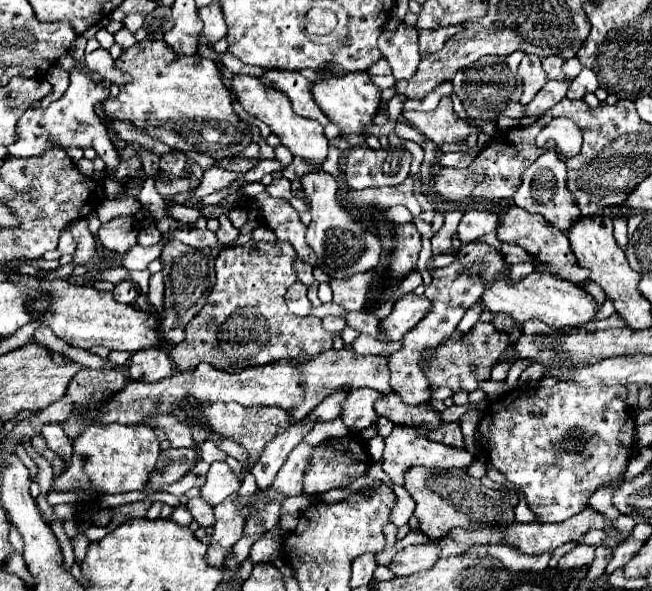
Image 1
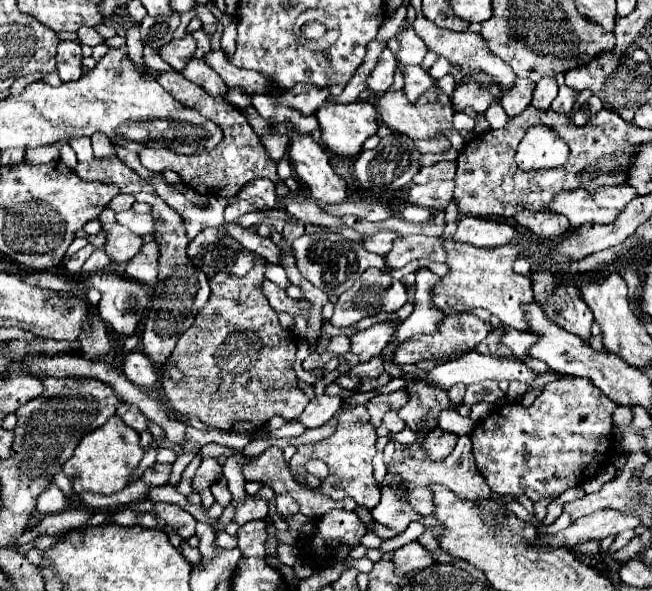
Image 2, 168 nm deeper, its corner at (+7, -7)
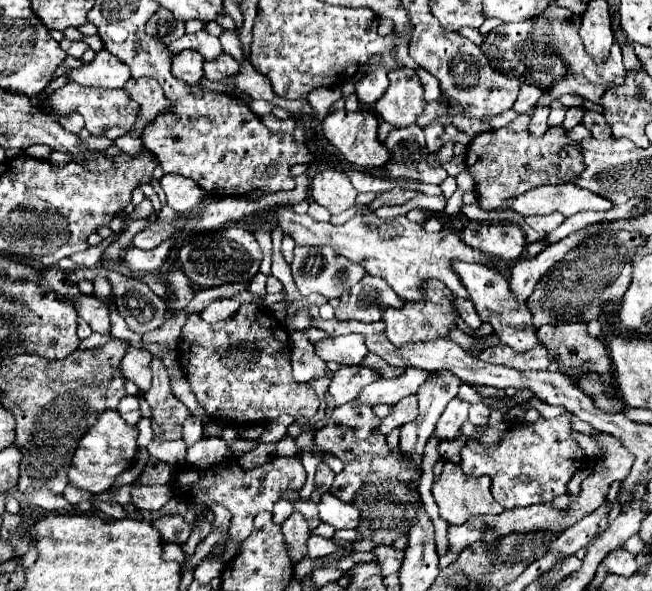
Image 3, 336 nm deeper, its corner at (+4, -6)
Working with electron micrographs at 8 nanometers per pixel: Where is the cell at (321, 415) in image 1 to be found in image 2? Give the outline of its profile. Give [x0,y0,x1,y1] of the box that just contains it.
[336,358,392,392]

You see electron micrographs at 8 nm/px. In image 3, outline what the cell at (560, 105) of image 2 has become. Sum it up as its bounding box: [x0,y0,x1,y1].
[547,99,567,127]

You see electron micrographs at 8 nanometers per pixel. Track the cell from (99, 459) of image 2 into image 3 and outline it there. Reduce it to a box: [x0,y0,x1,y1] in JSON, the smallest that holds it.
[69,411,137,495]

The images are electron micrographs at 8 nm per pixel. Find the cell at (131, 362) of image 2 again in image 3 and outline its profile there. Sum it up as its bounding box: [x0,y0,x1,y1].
[121,347,153,393]

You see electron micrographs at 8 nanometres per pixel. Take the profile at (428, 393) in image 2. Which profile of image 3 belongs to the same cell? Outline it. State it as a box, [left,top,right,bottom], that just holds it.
[435,397,469,439]

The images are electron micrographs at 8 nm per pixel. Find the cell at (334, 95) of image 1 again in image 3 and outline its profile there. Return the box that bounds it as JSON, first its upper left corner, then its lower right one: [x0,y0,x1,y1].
[323,109,389,169]

